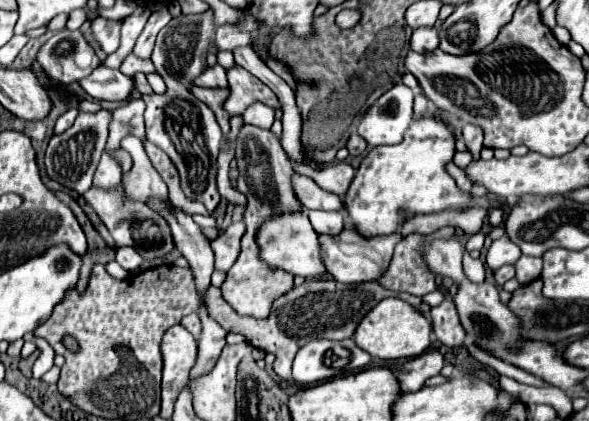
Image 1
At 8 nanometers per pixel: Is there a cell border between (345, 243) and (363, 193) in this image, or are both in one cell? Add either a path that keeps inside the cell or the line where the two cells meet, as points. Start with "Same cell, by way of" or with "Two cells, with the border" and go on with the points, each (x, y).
Two cells, with the border (350, 226), (353, 229), (359, 231), (359, 233), (362, 233), (365, 237), (372, 237), (375, 235), (390, 235), (398, 232)

